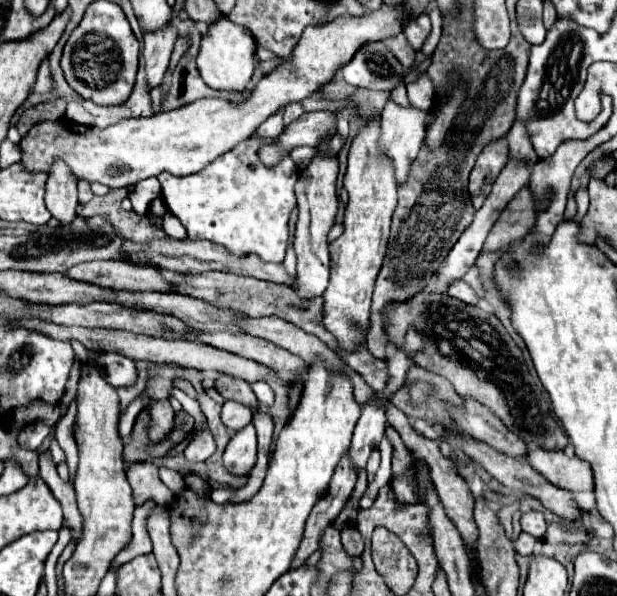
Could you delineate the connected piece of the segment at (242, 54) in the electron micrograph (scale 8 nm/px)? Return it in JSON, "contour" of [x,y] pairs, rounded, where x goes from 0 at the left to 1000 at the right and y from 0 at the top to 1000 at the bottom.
{"contour":[[[363,29],[363,35],[350,35],[350,42],[344,42],[344,49],[331,55],[321,89],[321,119],[337,146],[379,153],[379,156],[399,153],[399,146],[408,136],[412,106],[415,106],[412,62],[395,45],[376,39],[370,29]]]}

